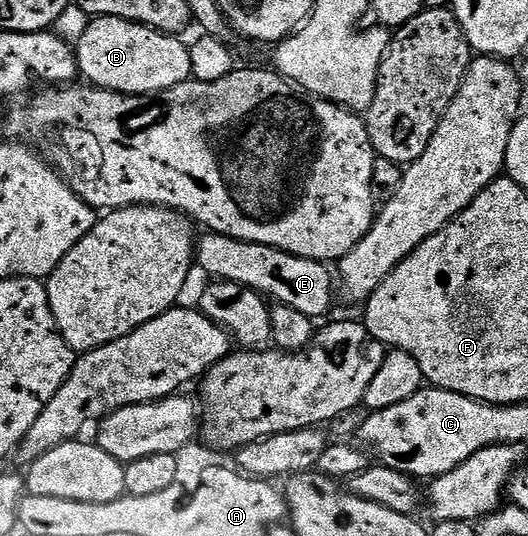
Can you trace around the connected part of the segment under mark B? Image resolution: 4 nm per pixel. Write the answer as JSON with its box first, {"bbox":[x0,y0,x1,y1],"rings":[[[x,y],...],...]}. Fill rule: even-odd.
{"bbox":[76,16,192,96],"rings":[[[100,16],[89,21],[87,29],[82,37],[76,41],[76,55],[78,57],[78,70],[81,79],[86,79],[87,85],[102,88],[105,92],[119,92],[125,96],[153,96],[155,92],[163,92],[172,86],[182,84],[184,81],[191,79],[190,71],[192,70],[192,58],[190,57],[189,47],[184,43],[181,44],[178,36],[170,36],[166,32],[157,32],[155,28],[150,28],[147,24],[137,24],[131,20],[124,18],[116,18],[115,16]]]}

